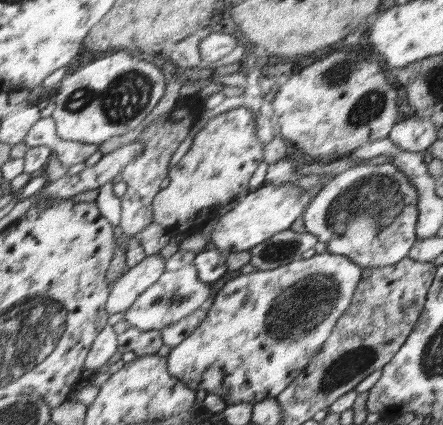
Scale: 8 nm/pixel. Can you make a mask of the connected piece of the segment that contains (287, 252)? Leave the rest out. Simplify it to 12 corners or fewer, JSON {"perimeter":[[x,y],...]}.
{"perimeter":[[286,229],[249,248],[249,263],[272,270],[300,260],[318,237]]}

